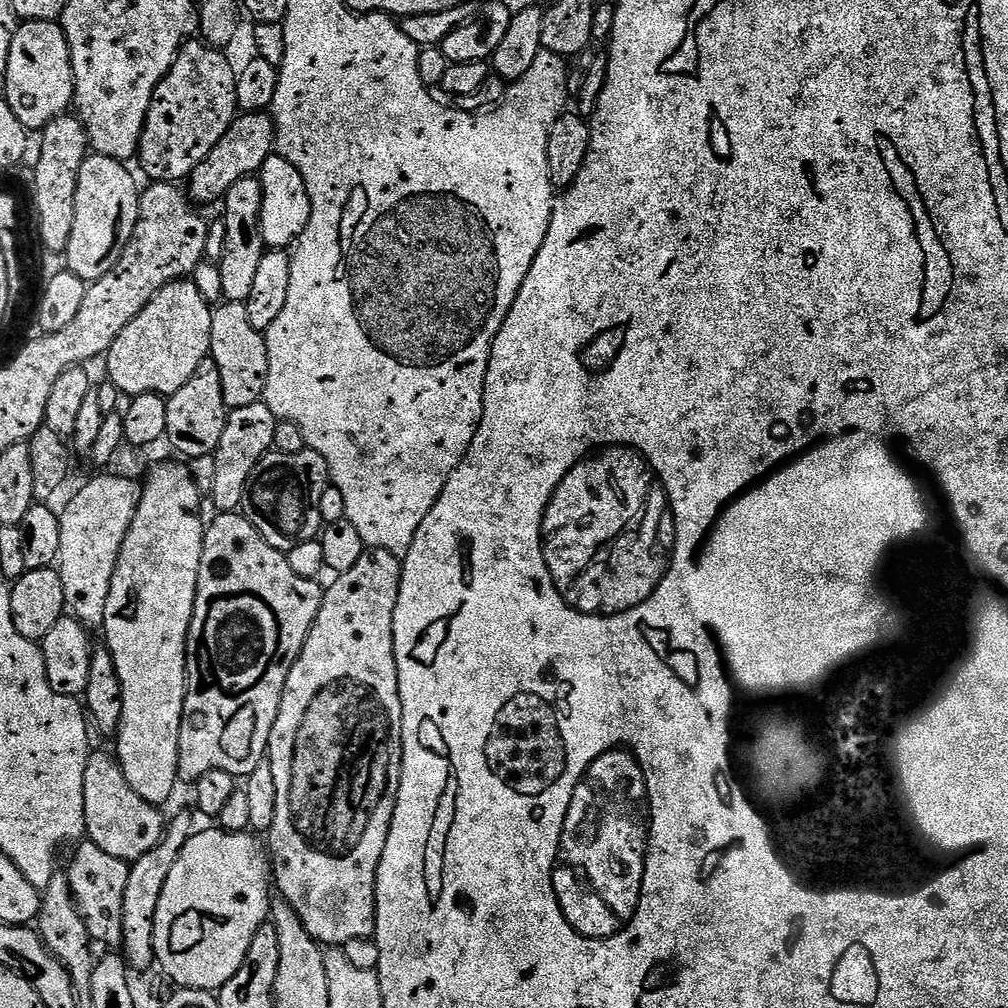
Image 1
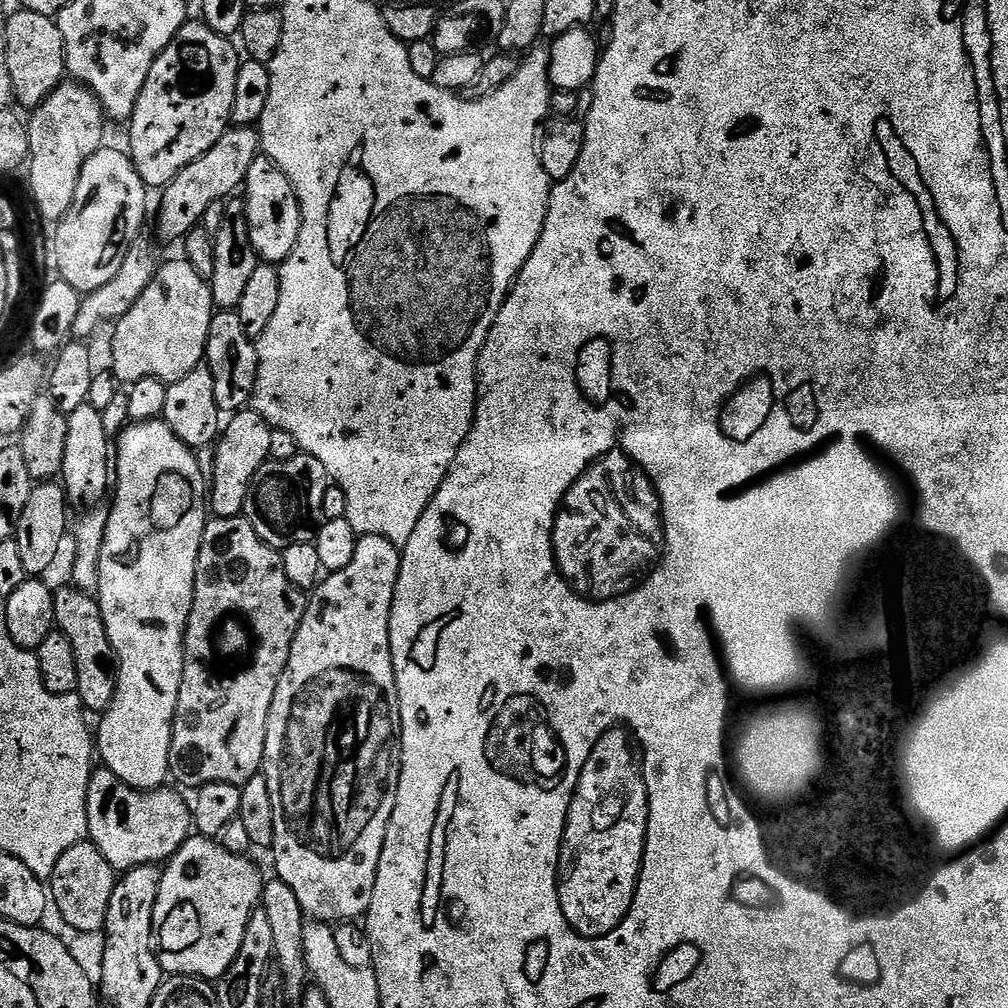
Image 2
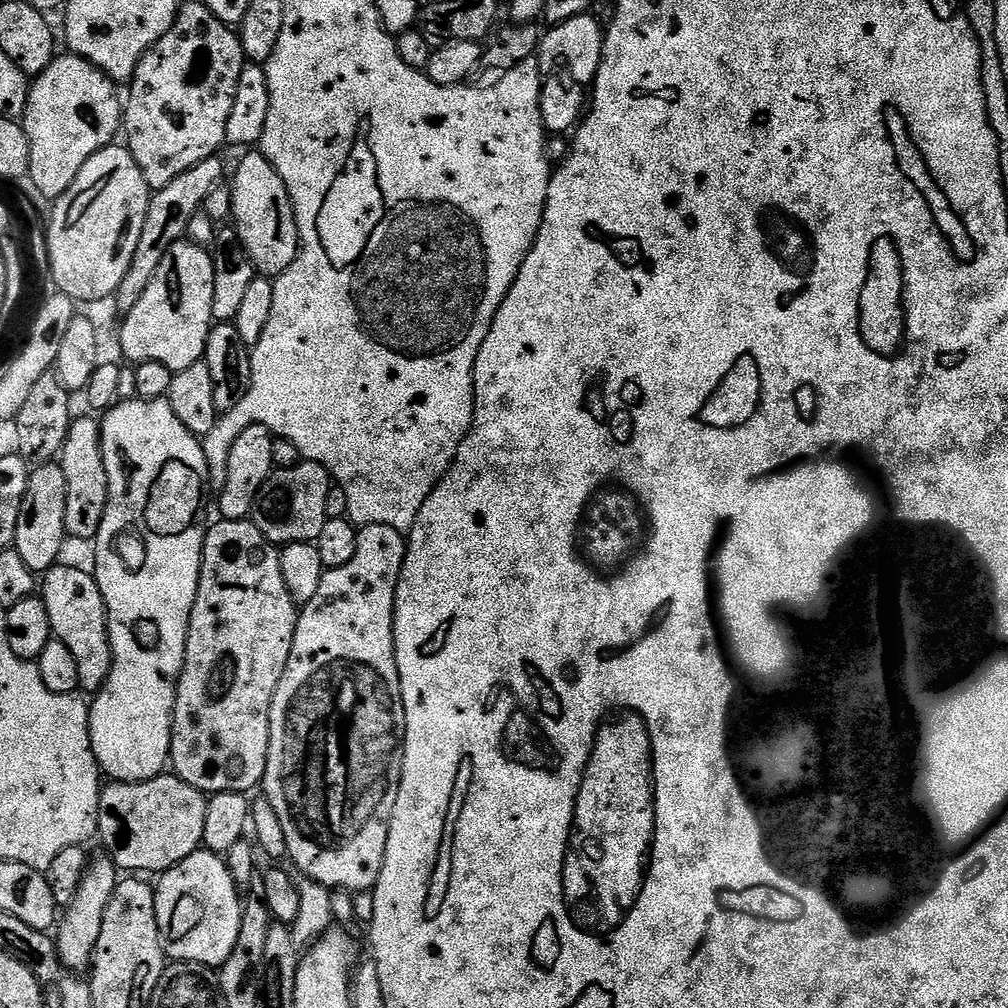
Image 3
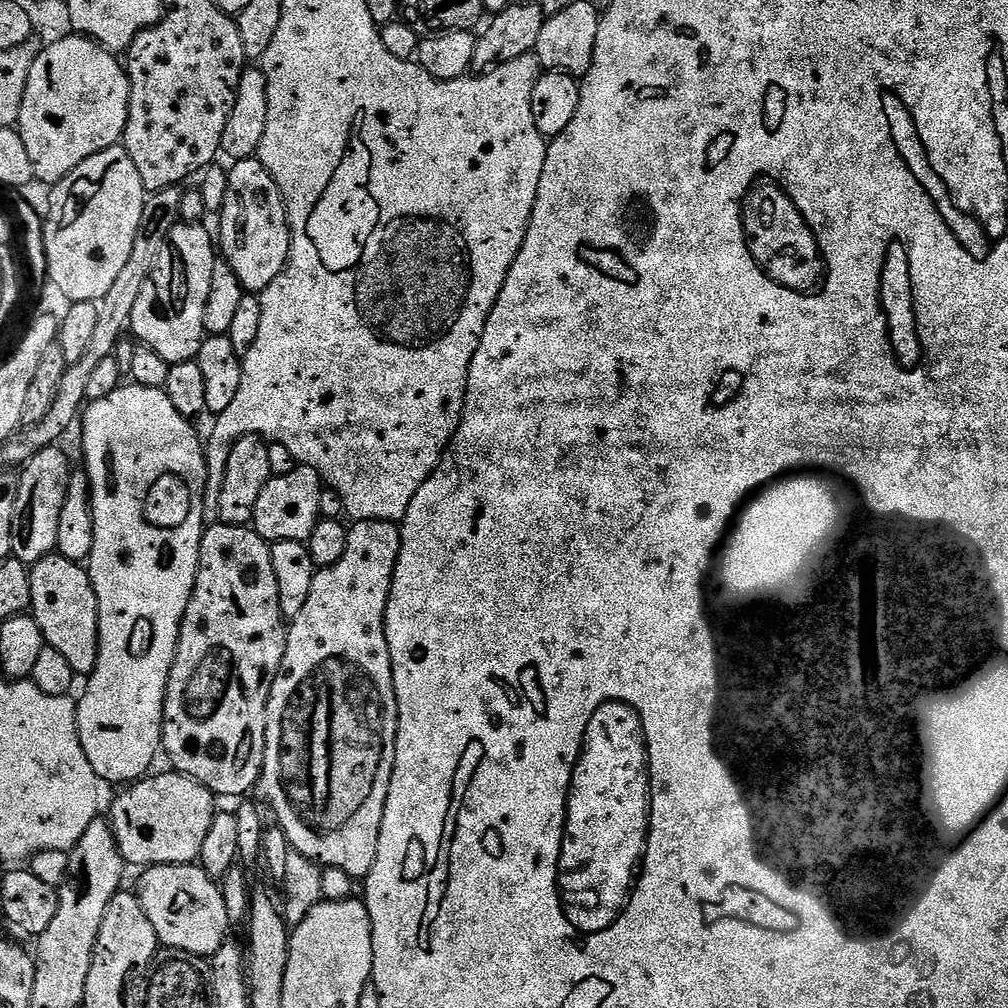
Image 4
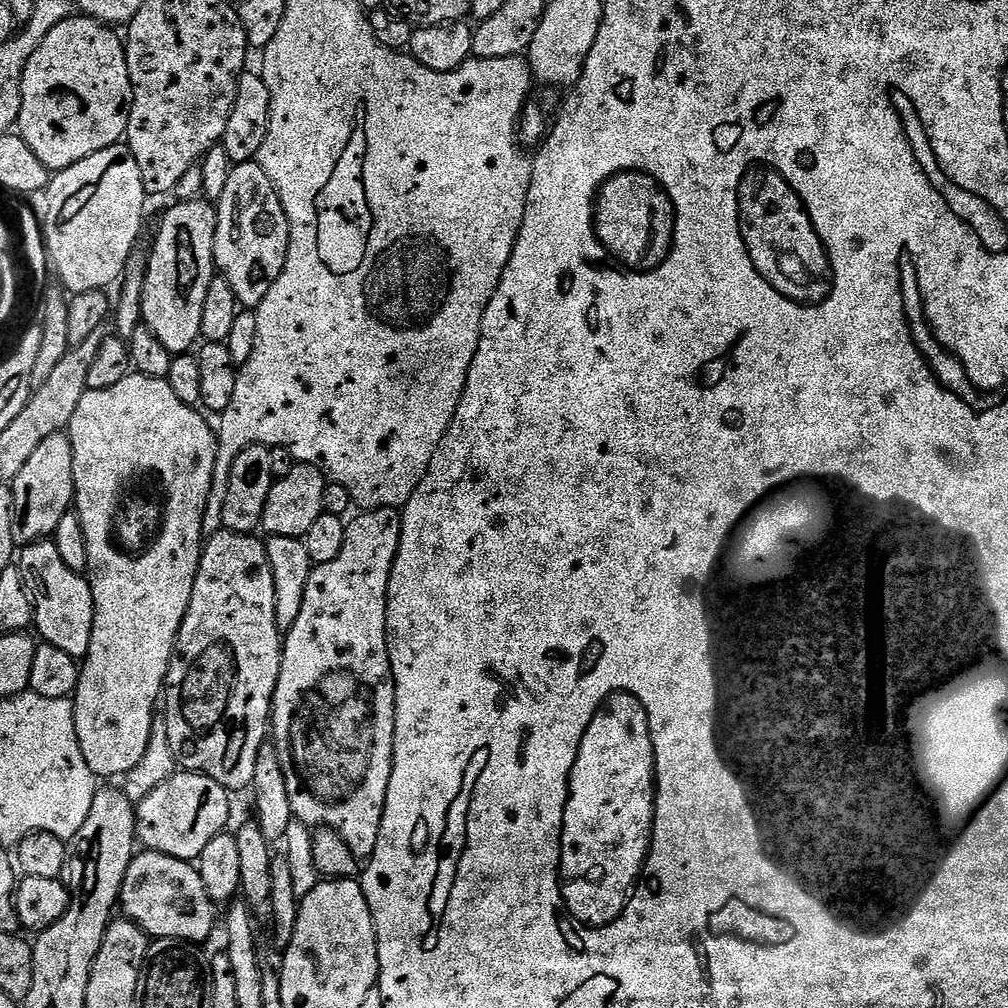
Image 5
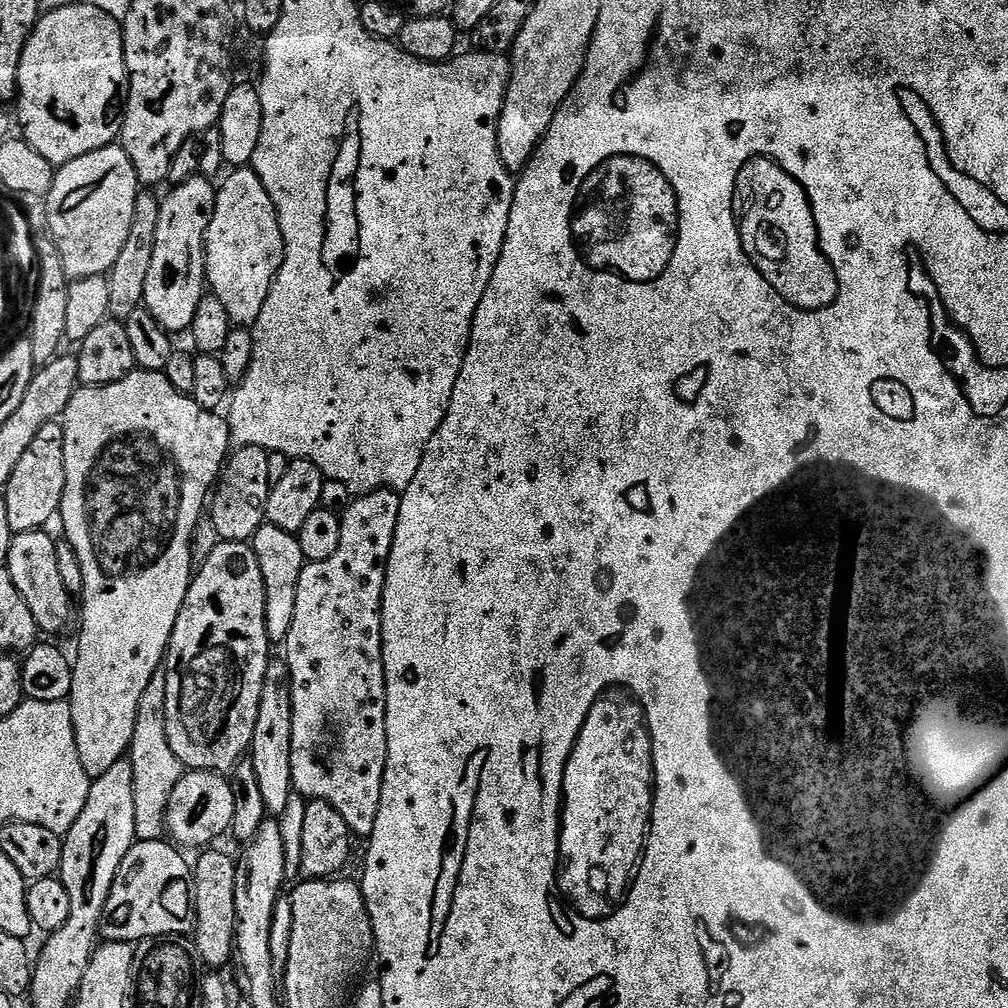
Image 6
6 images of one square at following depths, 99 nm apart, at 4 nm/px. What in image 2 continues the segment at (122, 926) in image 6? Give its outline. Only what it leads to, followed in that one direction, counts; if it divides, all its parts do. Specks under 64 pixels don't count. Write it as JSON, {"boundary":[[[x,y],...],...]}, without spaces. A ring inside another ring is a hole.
{"boundary":[[[193,834],[163,869],[158,902],[152,911],[152,930],[156,956],[165,973],[174,976],[198,976],[209,982],[219,981],[228,973],[228,967],[236,961],[252,913],[261,907],[265,877],[260,877],[259,870],[246,857],[216,843],[220,842]]]}

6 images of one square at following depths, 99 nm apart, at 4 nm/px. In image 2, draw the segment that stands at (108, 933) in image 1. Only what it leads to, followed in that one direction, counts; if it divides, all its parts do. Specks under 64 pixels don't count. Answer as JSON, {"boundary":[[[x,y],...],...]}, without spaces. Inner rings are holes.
{"boundary":[[[91,842],[75,844],[58,858],[50,881],[50,900],[60,916],[76,932],[103,933],[110,900],[116,889],[117,869],[106,862],[102,850]]]}

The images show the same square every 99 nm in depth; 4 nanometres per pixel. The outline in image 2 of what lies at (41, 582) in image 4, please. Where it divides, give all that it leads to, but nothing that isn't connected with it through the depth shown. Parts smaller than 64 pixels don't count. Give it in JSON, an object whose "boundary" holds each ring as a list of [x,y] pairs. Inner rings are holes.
{"boundary":[[[75,586],[57,591],[54,595],[55,627],[67,637],[74,646],[76,669],[78,670],[78,686],[76,692],[85,709],[92,714],[107,712],[110,702],[114,702],[114,694],[118,686],[118,661],[116,651],[106,634],[106,622],[100,613],[100,601]]]}

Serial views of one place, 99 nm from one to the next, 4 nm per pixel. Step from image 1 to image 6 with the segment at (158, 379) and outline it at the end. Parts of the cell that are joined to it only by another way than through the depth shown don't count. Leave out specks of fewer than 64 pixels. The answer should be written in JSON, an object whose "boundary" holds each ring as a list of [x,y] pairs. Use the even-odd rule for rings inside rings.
{"boundary":[[[195,174],[190,179],[175,185],[168,197],[160,200],[157,238],[154,241],[154,256],[146,278],[143,307],[169,334],[187,333],[194,322],[198,302],[206,294],[204,275],[204,243],[206,230],[214,218],[217,185],[208,177]]]}

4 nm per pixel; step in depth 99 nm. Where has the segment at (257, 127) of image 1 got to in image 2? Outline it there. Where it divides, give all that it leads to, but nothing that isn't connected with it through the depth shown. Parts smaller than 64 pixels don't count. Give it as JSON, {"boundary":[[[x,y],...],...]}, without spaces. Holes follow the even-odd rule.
{"boundary":[[[234,126],[224,132],[222,138],[211,149],[186,170],[182,170],[162,190],[160,213],[156,216],[156,228],[164,240],[183,241],[192,228],[203,221],[206,210],[214,202],[227,201],[235,197],[244,187],[246,174],[250,174],[250,165],[260,154],[260,134],[252,126]]]}

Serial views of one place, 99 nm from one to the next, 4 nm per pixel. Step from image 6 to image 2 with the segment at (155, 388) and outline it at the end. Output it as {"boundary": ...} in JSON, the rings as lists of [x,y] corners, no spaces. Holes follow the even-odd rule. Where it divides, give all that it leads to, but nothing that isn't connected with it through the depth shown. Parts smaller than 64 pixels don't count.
{"boundary":[[[163,418],[155,420],[141,420],[132,422],[125,427],[118,437],[120,449],[114,452],[114,495],[111,497],[112,506],[108,511],[108,525],[105,528],[104,544],[101,546],[100,556],[100,585],[98,587],[98,599],[100,601],[100,613],[106,622],[106,634],[116,651],[118,661],[118,686],[114,694],[114,702],[110,702],[107,712],[99,717],[100,732],[98,728],[98,756],[102,759],[103,767],[108,768],[123,784],[129,784],[131,788],[151,790],[165,787],[170,773],[170,746],[172,745],[172,723],[176,717],[178,706],[178,694],[184,677],[184,634],[188,630],[192,599],[196,589],[196,567],[200,561],[200,547],[204,537],[204,528],[207,526],[210,513],[210,484],[199,470],[199,458],[197,453],[188,445],[182,443],[170,430],[170,426]]]}

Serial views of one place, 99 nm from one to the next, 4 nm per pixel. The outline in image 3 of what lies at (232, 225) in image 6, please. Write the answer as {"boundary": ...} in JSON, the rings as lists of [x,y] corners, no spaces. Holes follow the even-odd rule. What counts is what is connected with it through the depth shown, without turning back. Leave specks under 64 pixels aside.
{"boundary":[[[248,150],[243,153],[244,156],[240,160],[240,165],[236,168],[236,173],[230,181],[230,189],[232,193],[232,210],[230,215],[231,222],[236,223],[236,236],[240,239],[239,247],[245,256],[252,261],[253,269],[261,277],[275,278],[280,276],[285,270],[292,265],[296,252],[300,248],[300,235],[298,234],[298,226],[296,225],[296,215],[292,209],[292,203],[288,197],[286,186],[282,182],[282,178],[278,178],[278,174],[274,170],[274,166],[270,166],[270,162],[259,150]]]}

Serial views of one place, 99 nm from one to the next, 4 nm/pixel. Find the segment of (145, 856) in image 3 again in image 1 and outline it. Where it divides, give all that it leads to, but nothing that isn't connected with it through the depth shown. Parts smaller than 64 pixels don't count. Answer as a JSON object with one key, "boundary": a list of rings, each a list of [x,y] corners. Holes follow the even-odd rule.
{"boundary":[[[111,751],[96,752],[89,755],[86,762],[86,786],[84,787],[86,802],[86,836],[94,841],[106,854],[114,854],[114,858],[126,861],[137,860],[146,854],[146,850],[154,850],[164,836],[166,816],[155,804],[146,802],[126,782],[124,772]]]}

